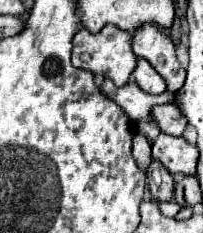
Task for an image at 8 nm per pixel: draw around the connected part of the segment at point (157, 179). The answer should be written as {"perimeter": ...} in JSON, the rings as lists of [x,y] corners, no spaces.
{"perimeter":[[[152,161],[148,167],[148,185],[156,201],[172,201],[174,197],[174,177],[162,167],[160,161]]]}

